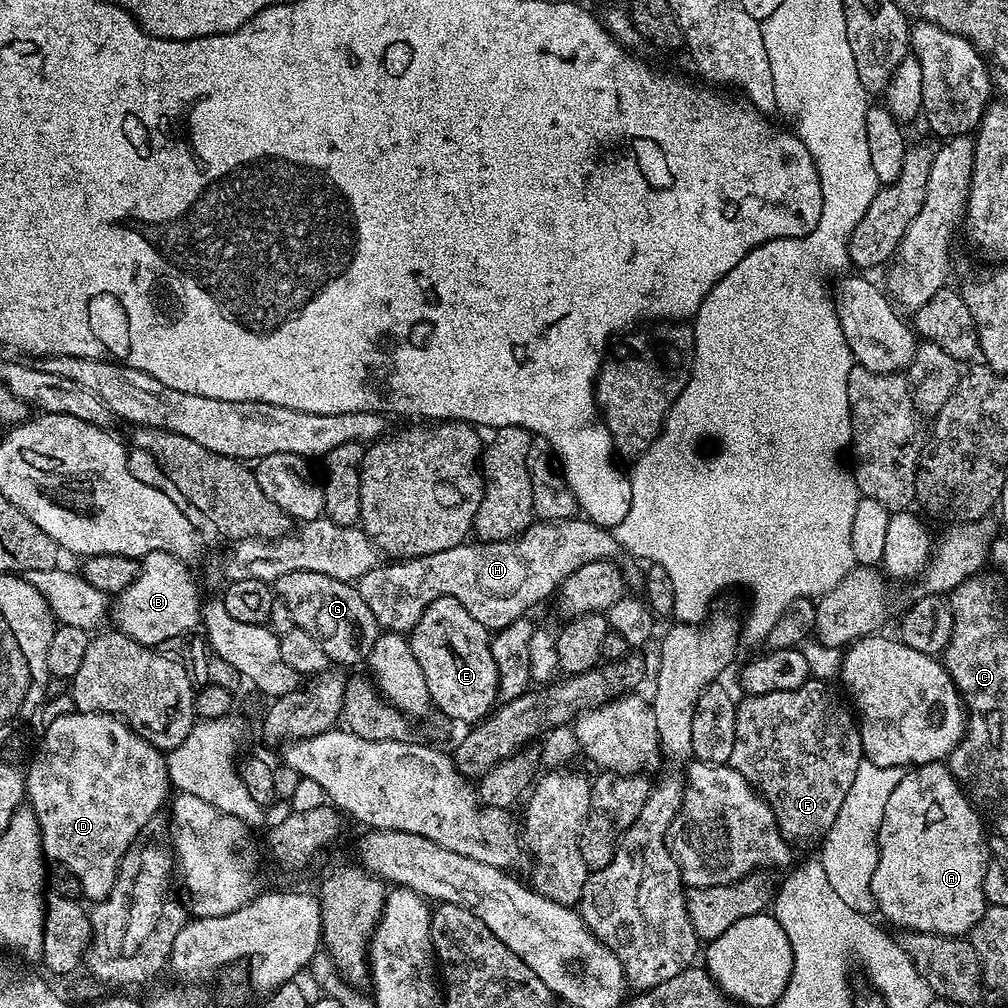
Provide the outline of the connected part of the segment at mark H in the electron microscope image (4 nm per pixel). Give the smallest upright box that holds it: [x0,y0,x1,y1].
[358,518,618,634]

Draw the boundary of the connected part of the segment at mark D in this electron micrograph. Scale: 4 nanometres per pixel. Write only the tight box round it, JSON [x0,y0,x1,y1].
[26,711,170,902]

